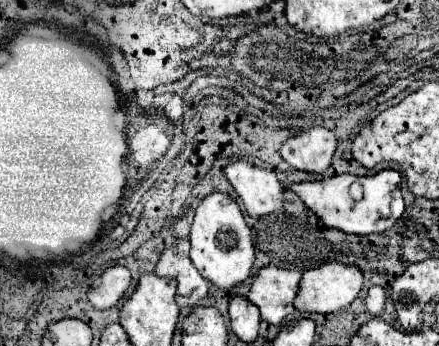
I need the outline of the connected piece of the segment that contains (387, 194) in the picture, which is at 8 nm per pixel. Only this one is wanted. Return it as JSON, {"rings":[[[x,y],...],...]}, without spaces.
{"rings":[[[384,169],[376,175],[364,177],[364,199],[352,201],[348,187],[358,181],[356,175],[336,175],[322,181],[304,181],[296,183],[290,189],[322,219],[326,227],[334,227],[342,233],[354,235],[372,235],[388,231],[404,213],[404,199],[400,193],[400,173],[394,169]]]}

